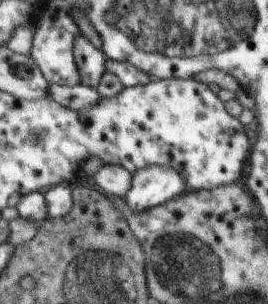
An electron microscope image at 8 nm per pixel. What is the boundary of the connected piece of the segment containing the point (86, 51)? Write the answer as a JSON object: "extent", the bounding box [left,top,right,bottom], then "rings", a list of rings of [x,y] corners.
{"extent":[73,35,105,89],"rings":[[[82,35],[76,37],[73,49],[76,65],[79,66],[79,83],[96,89],[98,80],[105,71],[103,53],[94,48]]]}

